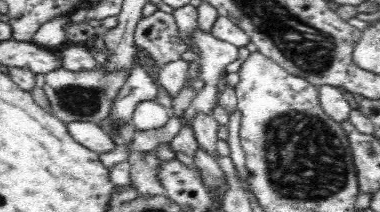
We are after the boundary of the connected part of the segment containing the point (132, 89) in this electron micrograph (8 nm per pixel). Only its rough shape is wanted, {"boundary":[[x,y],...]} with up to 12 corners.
{"boundary":[[132,67],[105,120],[98,125],[117,145],[138,103],[155,100],[157,85]]}

